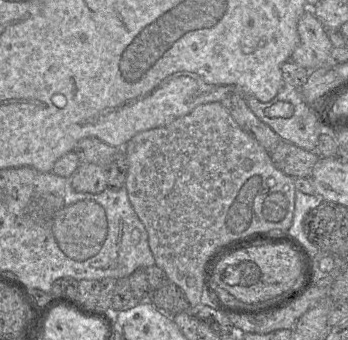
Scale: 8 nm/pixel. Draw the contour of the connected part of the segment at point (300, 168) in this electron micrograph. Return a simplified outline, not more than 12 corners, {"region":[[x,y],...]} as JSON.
{"region":[[282,139],[268,152],[292,178],[310,177],[320,158]]}

